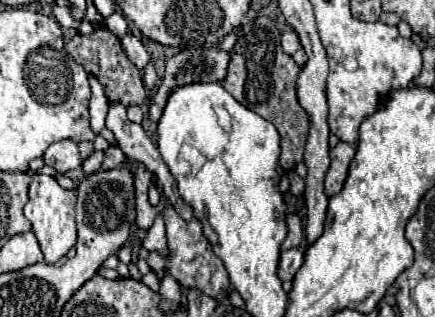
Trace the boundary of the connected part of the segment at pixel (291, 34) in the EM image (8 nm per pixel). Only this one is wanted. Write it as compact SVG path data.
M289 29L289 31L285 31L285 33L281 35L281 45L283 45L283 51L285 51L287 55L293 55L293 53L301 47L301 41L299 41L297 33L295 33L293 29Z

